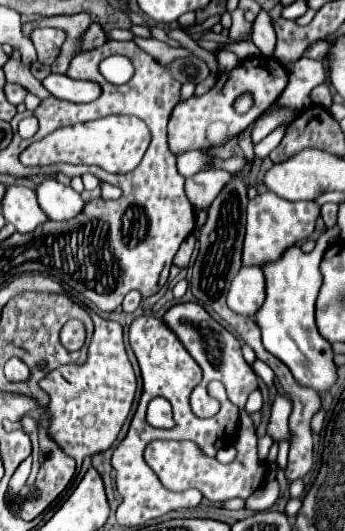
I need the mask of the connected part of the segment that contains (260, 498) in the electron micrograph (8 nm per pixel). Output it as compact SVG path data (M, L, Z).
M270 480L266 482L264 486L260 486L248 500L246 500L246 506L250 510L268 510L274 506L274 502L278 500L280 496L280 488L278 488L278 482L276 480Z

